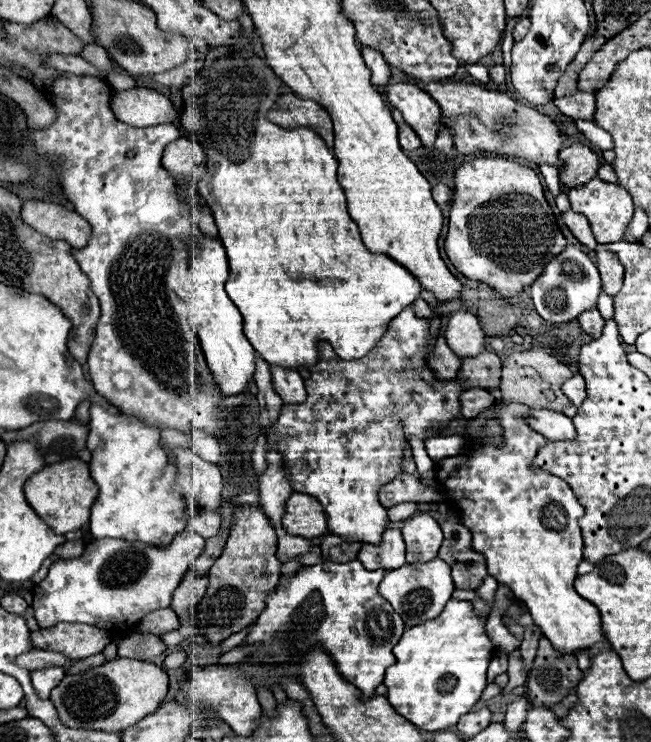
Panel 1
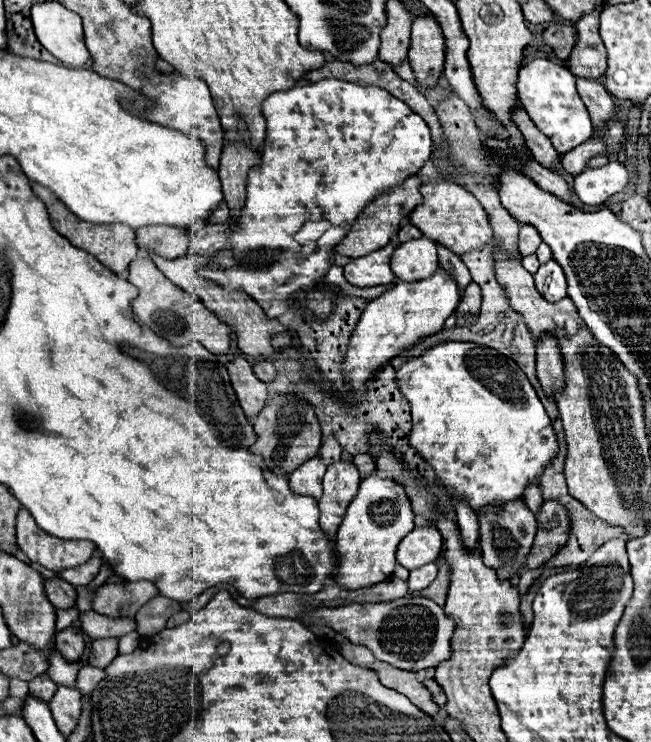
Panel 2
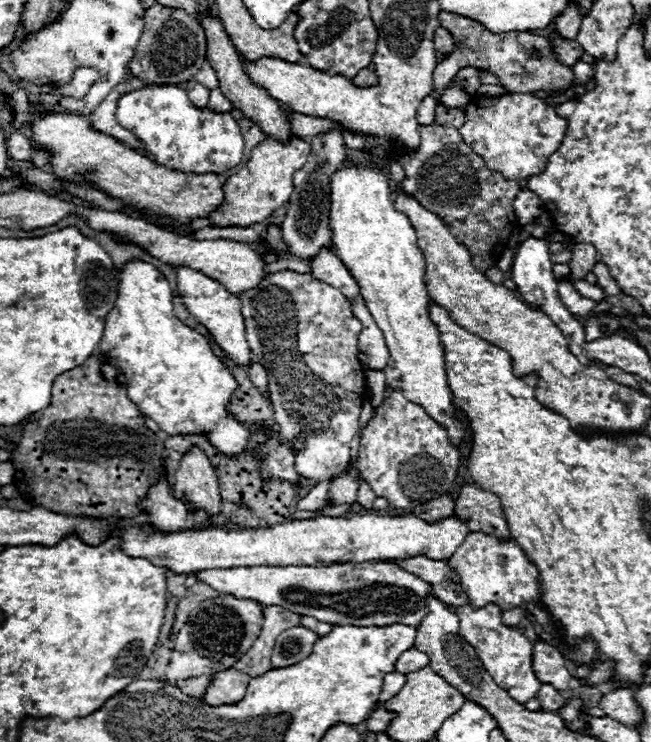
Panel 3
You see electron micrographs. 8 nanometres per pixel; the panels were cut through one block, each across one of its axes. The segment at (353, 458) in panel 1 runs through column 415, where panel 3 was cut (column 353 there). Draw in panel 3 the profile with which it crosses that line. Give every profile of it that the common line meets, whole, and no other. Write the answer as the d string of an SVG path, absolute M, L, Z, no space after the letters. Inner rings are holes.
M276 272L264 278L256 288L238 294L242 302L242 314L246 320L246 338L254 360L260 362L268 374L270 382L270 402L280 426L282 442L298 438L306 442L304 450L298 450L294 468L302 478L308 480L328 480L346 472L350 464L350 440L358 432L358 416L366 396L366 370L358 360L358 336L362 324L352 314L350 302L340 294L340 290L312 280L310 274L298 272Z

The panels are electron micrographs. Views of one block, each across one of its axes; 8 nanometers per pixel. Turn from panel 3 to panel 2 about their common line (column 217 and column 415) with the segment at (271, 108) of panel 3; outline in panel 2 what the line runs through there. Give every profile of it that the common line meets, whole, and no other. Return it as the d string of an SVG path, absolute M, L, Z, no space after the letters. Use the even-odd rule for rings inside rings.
M432 12L412 22L412 46L408 50L410 66L422 86L434 86L444 70L444 34Z

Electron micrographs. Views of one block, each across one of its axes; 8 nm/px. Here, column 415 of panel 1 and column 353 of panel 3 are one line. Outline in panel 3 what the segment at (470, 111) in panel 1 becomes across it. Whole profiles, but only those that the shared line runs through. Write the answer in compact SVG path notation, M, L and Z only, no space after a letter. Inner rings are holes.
M362 68L356 76L354 76L354 80L352 80L352 84L356 84L356 86L360 86L360 88L368 88L368 86L376 86L376 82L378 82L378 78L376 78L376 74L372 72L372 70L368 70L368 68Z

